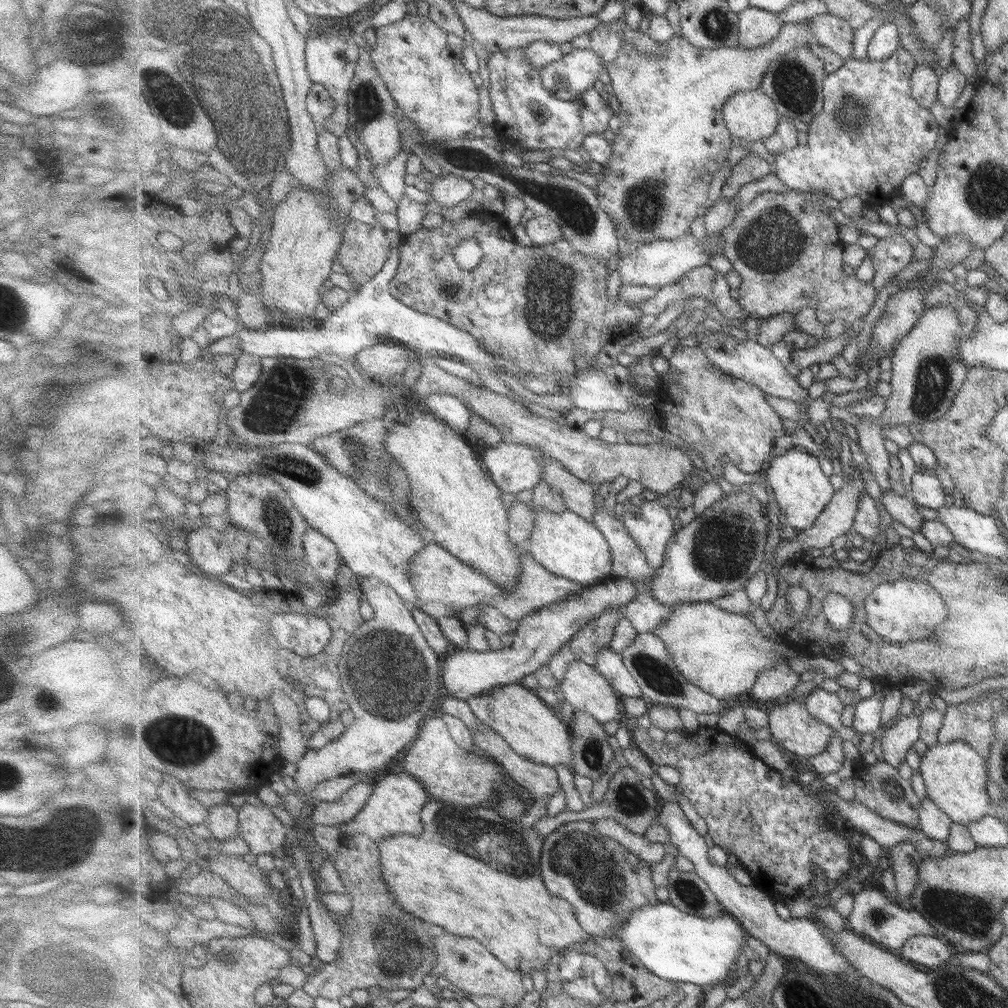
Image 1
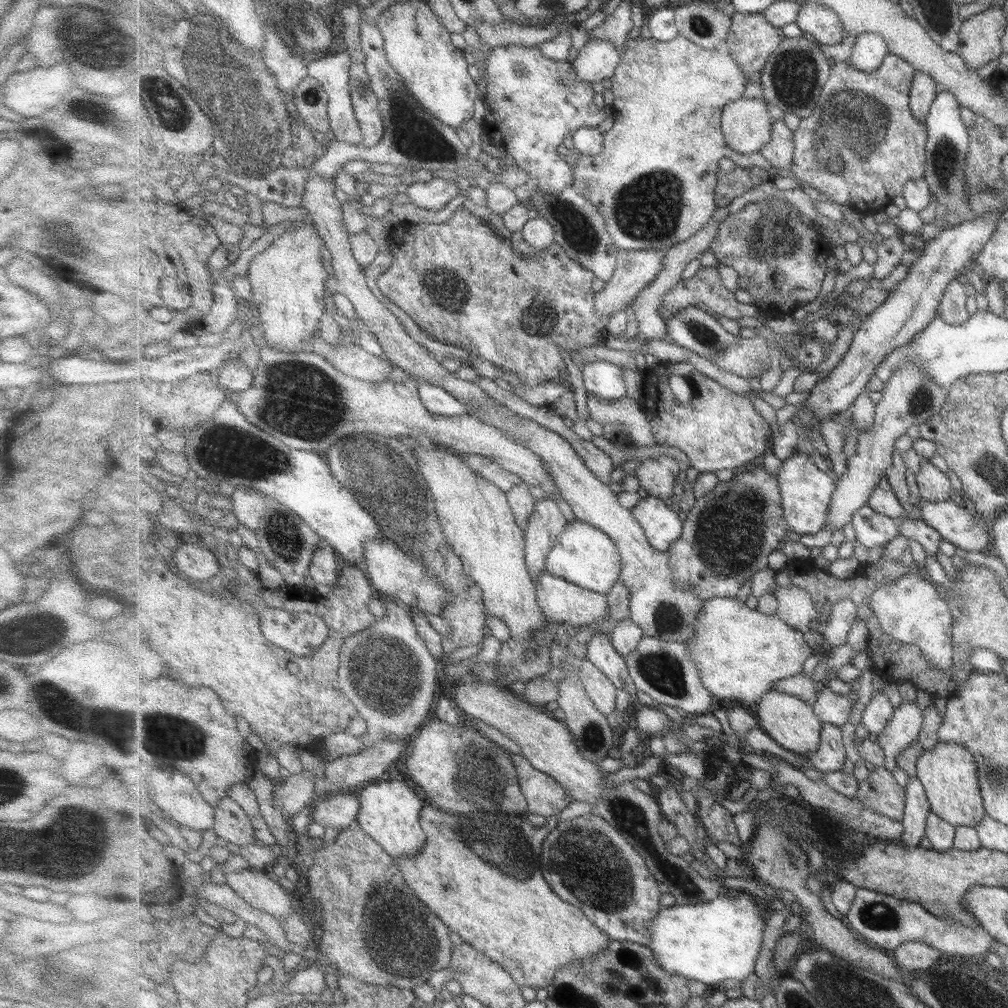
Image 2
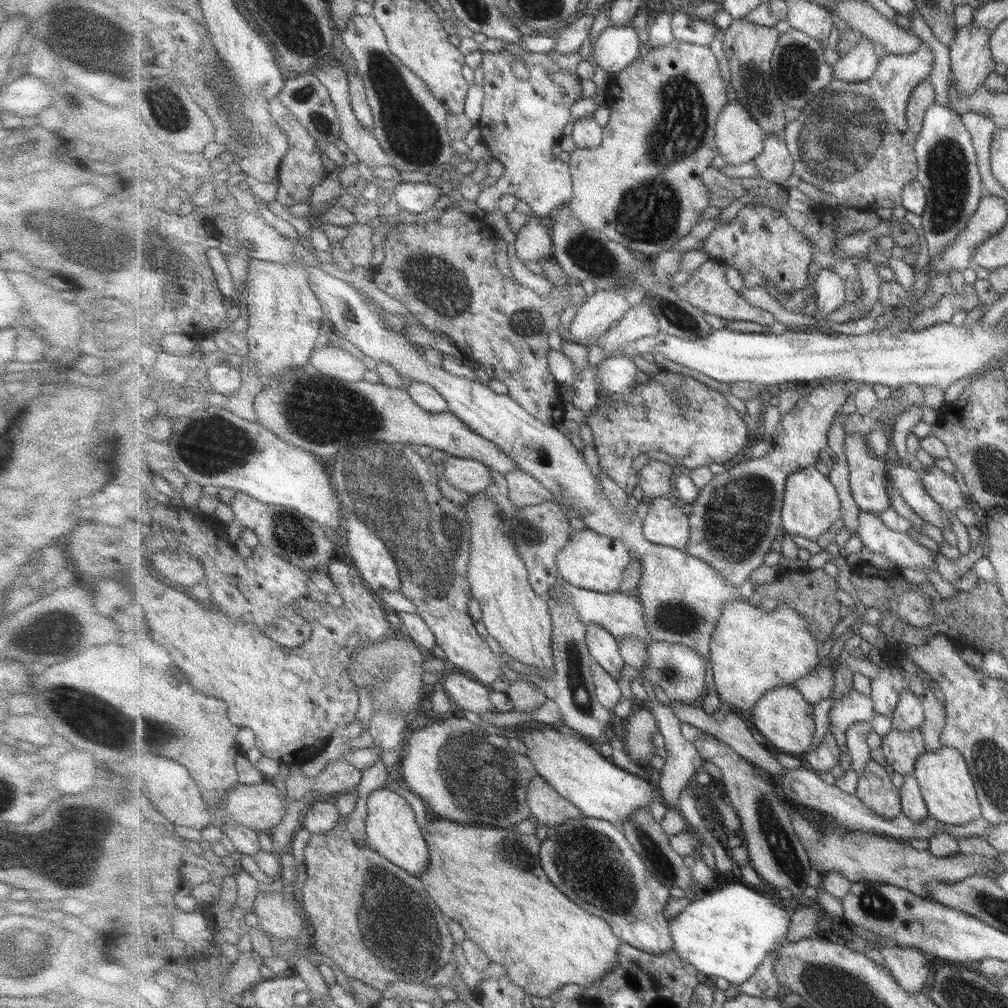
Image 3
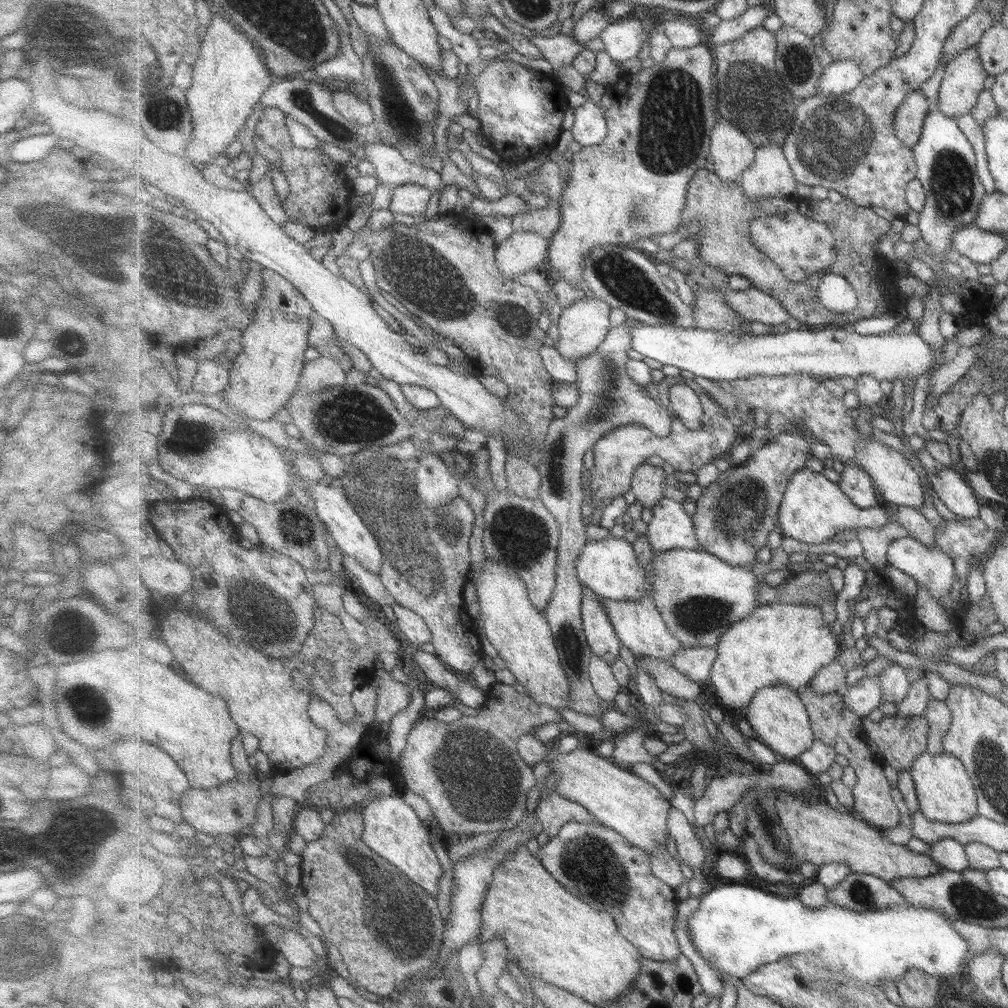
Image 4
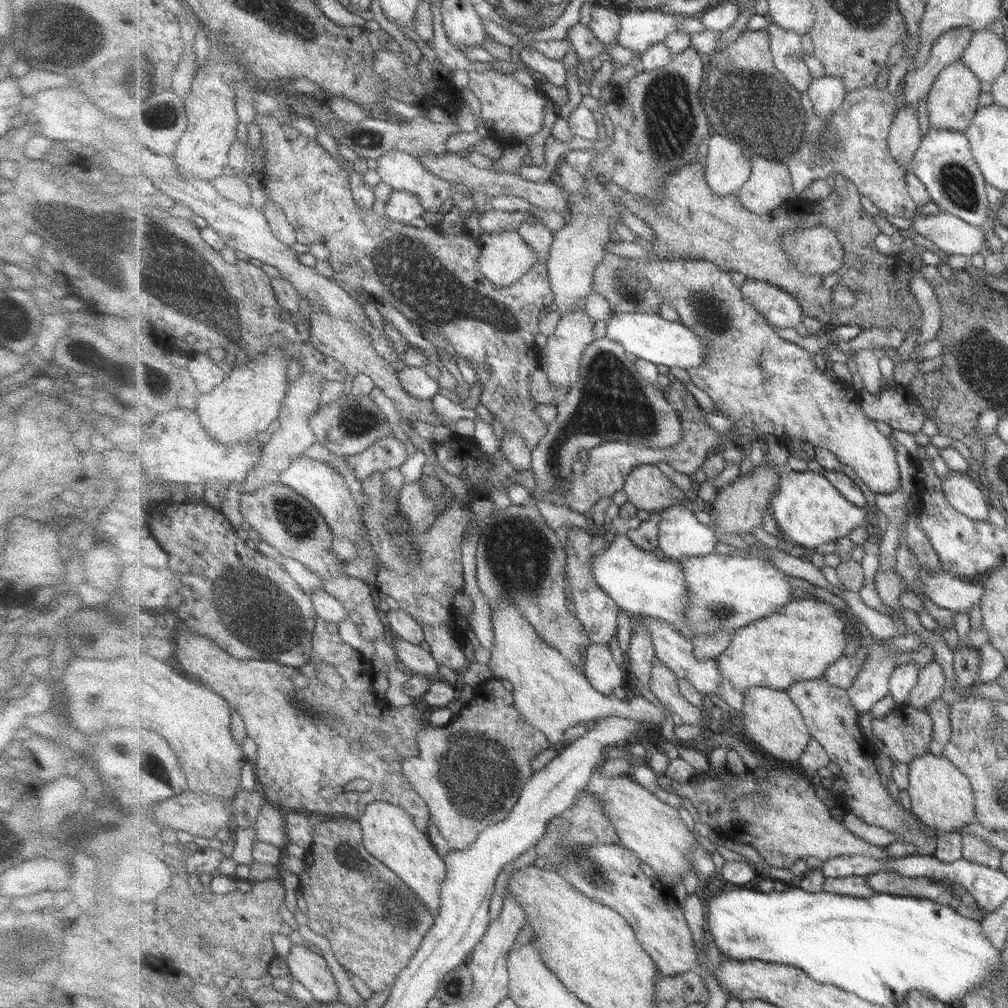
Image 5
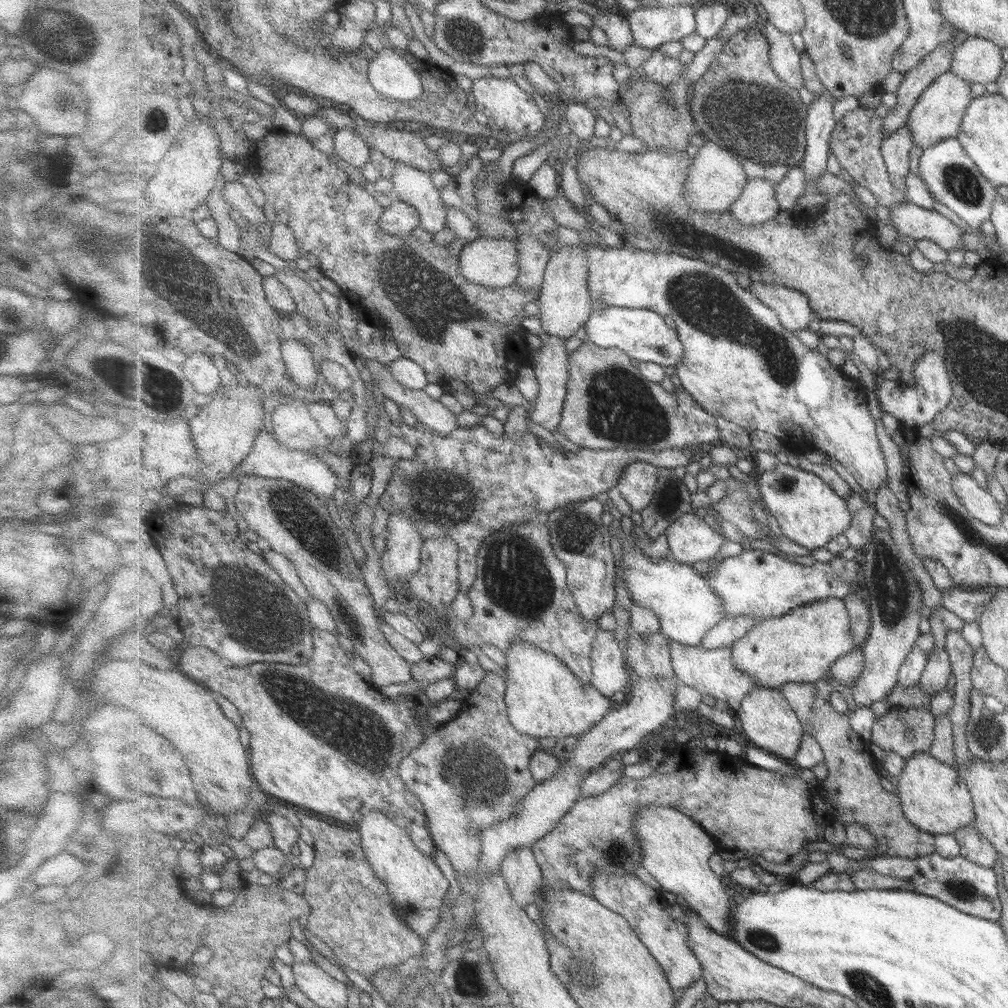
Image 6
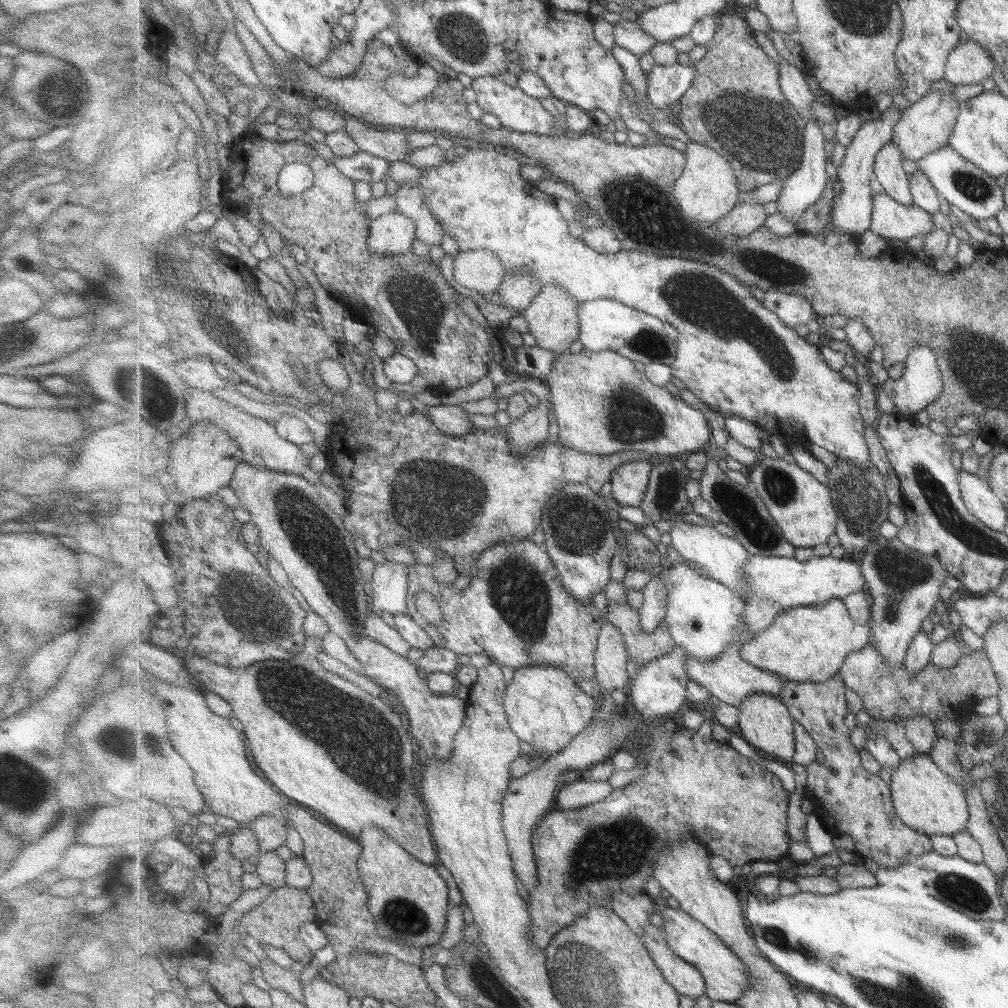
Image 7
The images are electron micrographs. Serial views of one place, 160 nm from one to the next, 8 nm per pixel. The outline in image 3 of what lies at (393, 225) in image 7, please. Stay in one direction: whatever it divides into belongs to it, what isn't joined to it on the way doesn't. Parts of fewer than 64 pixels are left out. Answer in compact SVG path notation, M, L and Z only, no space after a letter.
M435 181L398 183L391 193L401 210L417 215L435 207L444 195Z

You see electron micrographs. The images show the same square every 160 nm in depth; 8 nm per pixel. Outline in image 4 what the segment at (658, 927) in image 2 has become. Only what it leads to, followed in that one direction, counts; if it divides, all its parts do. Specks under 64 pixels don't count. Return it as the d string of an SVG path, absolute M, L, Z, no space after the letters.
M730 883L721 885L702 897L700 907L693 912L690 920L690 935L697 950L710 961L713 969L735 977L747 979L760 966L778 961L780 958L798 954L816 954L833 965L835 970L845 970L851 978L857 978L864 985L875 985L893 980L897 985L901 976L909 970L923 970L925 974L947 982L947 978L957 976L966 961L969 943L948 921L943 913L933 909L904 904L894 904L885 910L859 912L837 906L830 902L819 910L807 908L802 899L779 892L765 893L758 888Z

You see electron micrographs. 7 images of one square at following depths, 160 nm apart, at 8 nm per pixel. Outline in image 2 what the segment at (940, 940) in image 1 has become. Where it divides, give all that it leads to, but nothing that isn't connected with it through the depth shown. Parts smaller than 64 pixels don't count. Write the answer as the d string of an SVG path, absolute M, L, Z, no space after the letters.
M908 942L894 952L895 962L902 966L901 970L911 972L911 974L931 968L941 958L942 953L938 948L933 948L924 942Z

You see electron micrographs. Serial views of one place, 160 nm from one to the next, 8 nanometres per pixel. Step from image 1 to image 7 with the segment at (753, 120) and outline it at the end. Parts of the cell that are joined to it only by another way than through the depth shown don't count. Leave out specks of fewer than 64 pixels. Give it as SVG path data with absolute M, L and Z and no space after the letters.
M688 142L685 153L686 165L675 183L674 195L685 218L700 224L701 227L715 225L738 206L742 193L738 176L726 155L722 155L713 147L703 143Z

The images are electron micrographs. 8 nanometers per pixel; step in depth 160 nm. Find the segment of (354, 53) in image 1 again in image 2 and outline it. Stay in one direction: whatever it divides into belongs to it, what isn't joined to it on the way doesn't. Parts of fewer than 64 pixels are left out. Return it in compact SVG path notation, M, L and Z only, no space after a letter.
M347 49L346 50L339 50L339 52L333 52L333 54L326 54L326 55L323 55L322 57L317 57L317 58L309 61L309 63L308 63L308 70L309 70L308 76L316 78L323 85L323 88L326 90L326 93L328 94L328 101L329 101L329 104L328 104L328 117L330 118L330 132L333 134L334 138L337 139L338 141L343 141L343 142L346 142L346 143L349 143L349 144L359 145L359 146L363 146L363 148L367 148L367 146L364 146L364 144L362 144L362 127L360 126L358 118L356 117L356 112L355 112L355 109L354 109L354 103L352 102L352 96L351 96L351 93L350 93L350 68L351 68L351 63L352 63L352 58L351 58L351 55L348 53L348 50Z

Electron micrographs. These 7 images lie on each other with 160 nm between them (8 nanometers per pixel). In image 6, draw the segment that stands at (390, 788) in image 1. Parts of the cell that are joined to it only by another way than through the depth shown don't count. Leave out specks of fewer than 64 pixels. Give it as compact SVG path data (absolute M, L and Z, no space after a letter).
M373 810L357 824L362 835L362 847L375 872L387 882L391 894L395 896L394 907L400 917L424 939L431 934L442 918L442 906L449 890L449 880L443 876L434 857L419 850L409 834L399 828L392 818L383 811Z

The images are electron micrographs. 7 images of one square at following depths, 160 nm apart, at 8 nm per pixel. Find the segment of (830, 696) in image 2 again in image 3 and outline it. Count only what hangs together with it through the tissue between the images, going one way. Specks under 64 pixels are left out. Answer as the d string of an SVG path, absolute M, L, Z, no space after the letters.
M851 690L849 694L834 702L830 709L830 728L839 743L842 754L848 754L847 730L857 722L870 722L875 716L871 695Z

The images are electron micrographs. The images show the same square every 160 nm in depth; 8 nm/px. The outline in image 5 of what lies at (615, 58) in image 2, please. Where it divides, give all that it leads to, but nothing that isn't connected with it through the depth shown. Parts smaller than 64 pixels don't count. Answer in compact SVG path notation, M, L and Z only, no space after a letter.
M632 7L622 15L617 42L627 50L642 55L653 45L664 42L671 33L681 31L691 35L705 29L699 17L681 17L670 12L663 14L658 9L640 10Z

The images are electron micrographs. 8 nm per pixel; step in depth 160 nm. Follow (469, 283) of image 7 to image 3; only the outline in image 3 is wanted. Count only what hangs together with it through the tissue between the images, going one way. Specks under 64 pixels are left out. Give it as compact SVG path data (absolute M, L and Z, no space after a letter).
M531 220L515 238L515 252L523 262L550 259L554 251L552 232L539 220Z

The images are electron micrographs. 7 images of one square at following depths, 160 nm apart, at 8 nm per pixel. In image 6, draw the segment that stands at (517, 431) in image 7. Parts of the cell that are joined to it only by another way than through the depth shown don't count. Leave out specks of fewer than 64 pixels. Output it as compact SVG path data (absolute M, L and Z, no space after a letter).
M544 336L543 346L533 351L535 360L536 377L540 384L537 400L533 402L533 410L530 412L530 420L539 424L548 431L558 430L562 421L566 396L568 393L568 382L570 382L569 356L567 352L567 338L562 336Z

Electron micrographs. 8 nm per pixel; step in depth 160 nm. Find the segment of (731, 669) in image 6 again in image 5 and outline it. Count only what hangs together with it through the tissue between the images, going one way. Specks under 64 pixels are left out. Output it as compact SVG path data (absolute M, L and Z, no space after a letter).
M644 617L644 628L652 636L656 658L658 658L659 662L668 666L677 675L678 679L691 681L697 691L705 696L721 698L743 716L745 695L737 690L737 687L733 687L731 682L721 674L717 658L699 660L695 653L695 640L684 635L677 627L665 622L663 619Z

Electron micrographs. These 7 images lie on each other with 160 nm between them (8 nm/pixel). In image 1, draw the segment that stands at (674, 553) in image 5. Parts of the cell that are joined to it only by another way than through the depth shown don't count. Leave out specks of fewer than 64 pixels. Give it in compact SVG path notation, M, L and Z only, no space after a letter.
M658 500L644 501L639 508L634 509L634 513L629 513L627 507L627 513L621 518L623 524L627 527L631 538L637 543L637 546L645 553L647 560L651 566L655 568L661 568L666 557L666 550L669 541L675 536L675 522L673 518L669 516L669 510L663 506Z

